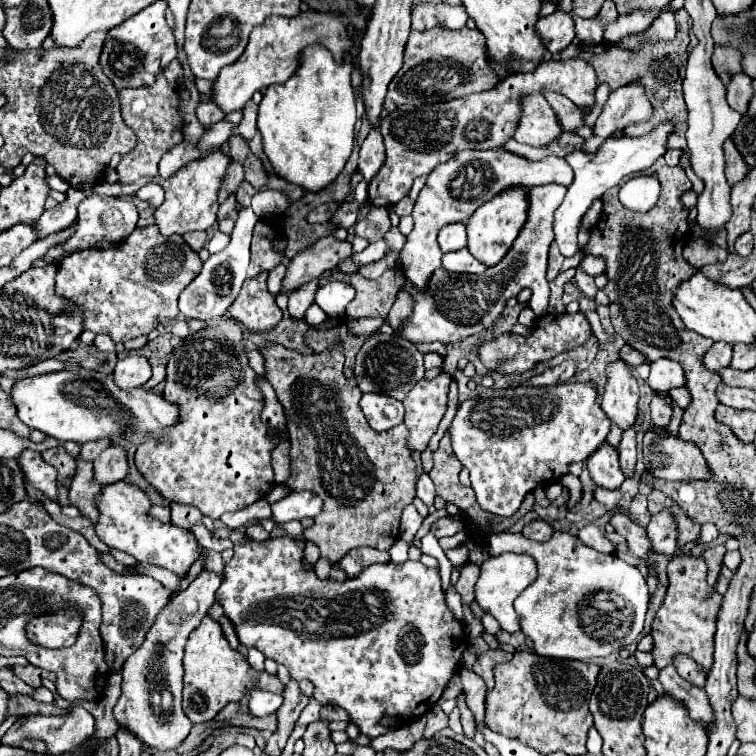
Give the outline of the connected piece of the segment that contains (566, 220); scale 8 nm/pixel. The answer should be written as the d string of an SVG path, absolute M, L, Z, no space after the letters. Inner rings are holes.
M661 122L659 126L655 126L655 130L651 130L645 136L607 138L595 154L585 154L585 152L581 154L581 150L575 150L575 154L567 154L565 162L573 168L575 180L569 186L563 204L555 212L555 242L559 244L559 248L563 248L565 258L575 256L577 252L579 224L581 224L585 210L589 210L589 206L593 204L593 200L601 198L607 188L617 186L625 176L651 168L655 160L667 152L667 138L673 132L673 128L675 128L673 122Z

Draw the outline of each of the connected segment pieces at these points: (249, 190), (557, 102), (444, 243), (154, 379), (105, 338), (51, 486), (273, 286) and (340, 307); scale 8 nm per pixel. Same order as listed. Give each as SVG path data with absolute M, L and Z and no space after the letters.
M243 182L239 188L237 188L237 202L241 202L241 206L249 206L251 204L251 198L257 194L257 190L249 184L249 182Z
M543 90L543 96L547 98L549 106L555 110L555 114L559 116L561 124L563 124L563 130L569 132L569 130L575 130L579 126L583 126L583 118L585 118L585 112L581 112L571 100L567 100L565 96L561 94L555 94L555 92L547 92Z
M447 224L439 230L437 242L443 252L453 252L459 248L467 246L467 234L465 234L465 224Z
M153 366L153 376L143 384L143 388L155 388L157 384L161 384L165 380L165 366Z
M107 334L96 335L93 344L102 352L113 352L116 345Z
M25 450L19 456L19 464L23 466L23 472L27 474L27 480L31 486L47 494L53 502L59 500L59 490L57 490L57 470L49 466L39 452Z
M275 266L275 270L271 270L271 272L269 272L267 284L269 284L271 294L277 294L277 292L279 292L281 282L283 282L283 276L285 276L285 266Z
M327 282L317 290L315 304L327 314L327 316L343 316L345 306L355 298L355 288L347 282Z

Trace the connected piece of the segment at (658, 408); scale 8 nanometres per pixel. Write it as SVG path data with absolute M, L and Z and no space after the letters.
M653 396L649 408L651 408L651 420L653 420L653 424L665 428L669 424L669 420L671 420L671 414L673 414L671 406L667 406L659 396Z

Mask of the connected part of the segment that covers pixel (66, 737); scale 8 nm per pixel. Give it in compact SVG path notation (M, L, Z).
M74 706L67 716L29 714L15 722L1 744L15 744L19 740L45 740L51 754L63 754L81 746L95 730L93 716L81 706Z

